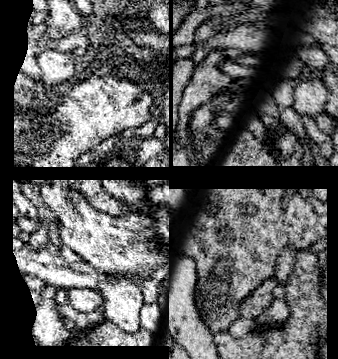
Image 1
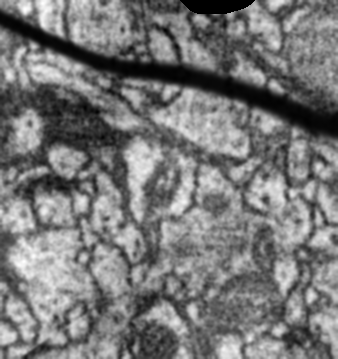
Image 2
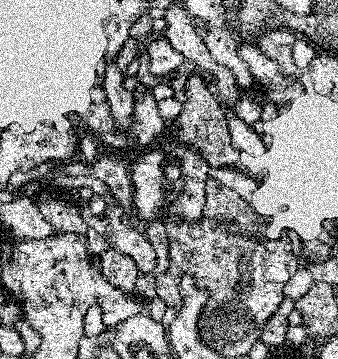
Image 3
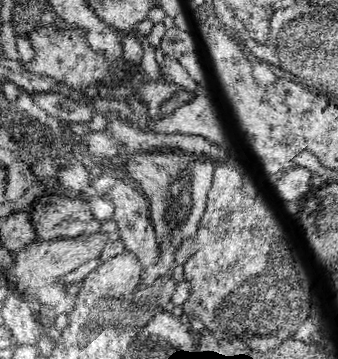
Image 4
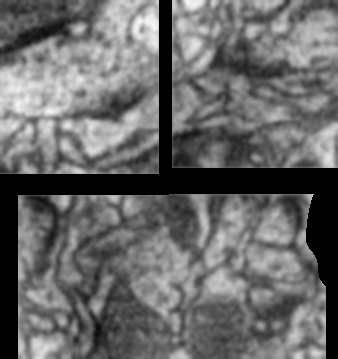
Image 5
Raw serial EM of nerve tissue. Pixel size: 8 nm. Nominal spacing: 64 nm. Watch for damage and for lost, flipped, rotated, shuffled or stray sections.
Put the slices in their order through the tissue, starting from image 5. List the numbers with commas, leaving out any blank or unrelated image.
5, 4, 2, 3, 1

